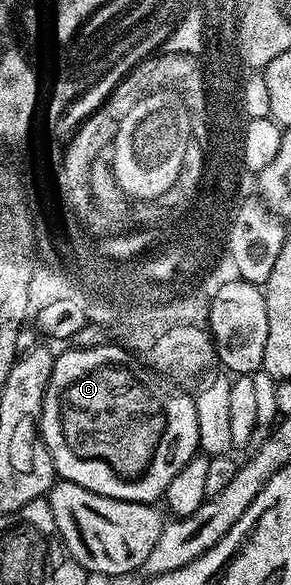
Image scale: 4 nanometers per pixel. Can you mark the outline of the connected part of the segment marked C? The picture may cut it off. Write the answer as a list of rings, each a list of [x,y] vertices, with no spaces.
[[[107,344],[100,347],[75,347],[67,348],[55,355],[53,371],[50,372],[50,380],[45,390],[45,396],[42,400],[41,416],[39,418],[39,434],[44,439],[44,444],[53,458],[53,468],[65,482],[73,482],[81,485],[82,488],[88,489],[95,494],[110,496],[118,500],[127,502],[146,502],[155,503],[163,499],[164,493],[168,490],[170,480],[182,467],[188,463],[191,458],[197,457],[200,450],[200,441],[198,440],[198,412],[196,411],[196,399],[191,393],[179,390],[175,386],[171,377],[157,372],[153,367],[145,364],[136,355],[125,350],[119,344]]]

